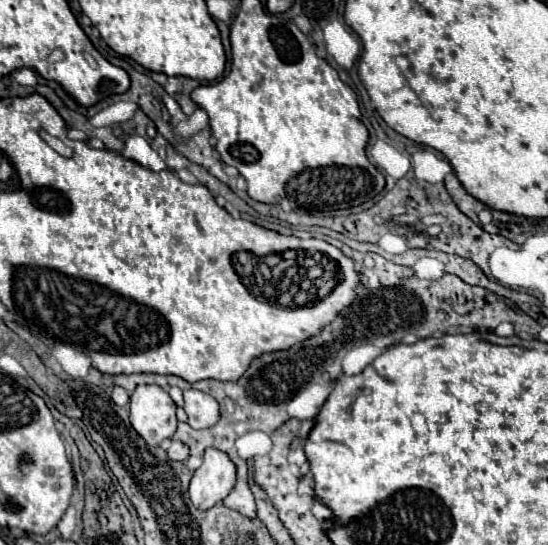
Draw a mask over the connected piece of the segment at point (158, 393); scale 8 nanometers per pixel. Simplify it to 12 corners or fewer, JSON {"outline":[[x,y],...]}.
{"outline":[[137,385],[129,421],[155,447],[173,437],[177,405],[159,385]]}

